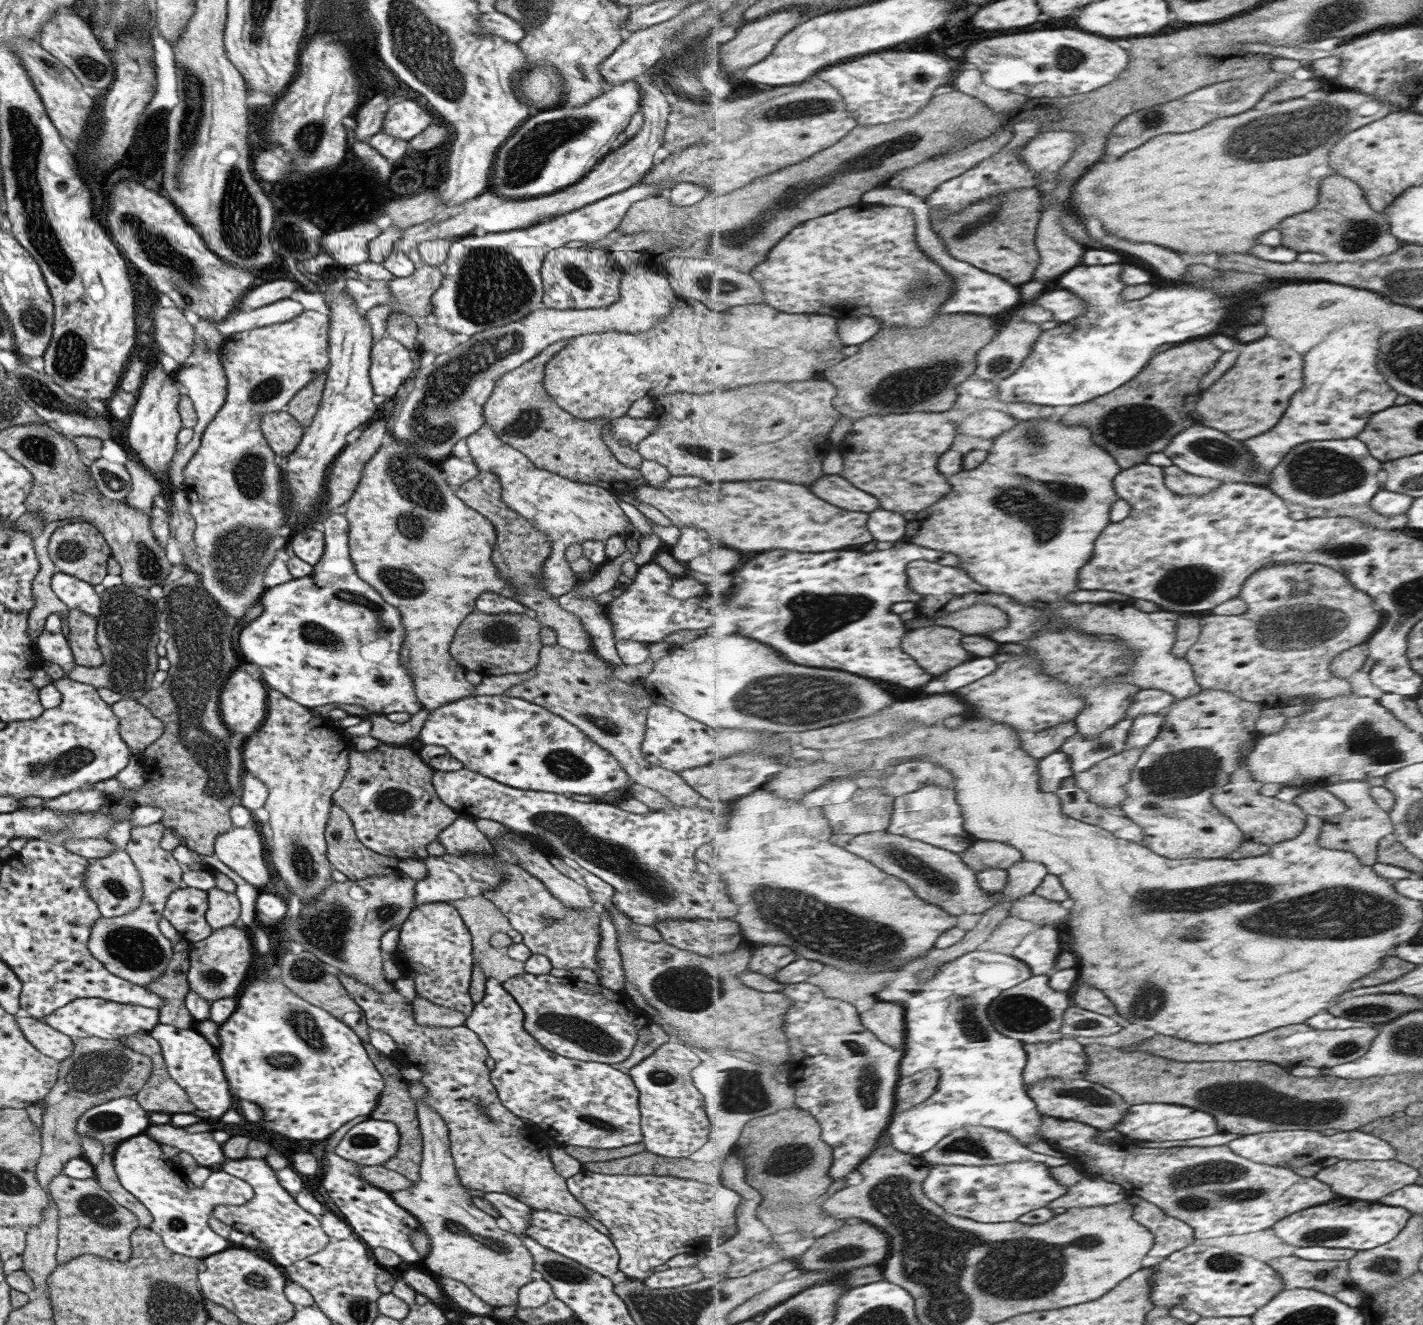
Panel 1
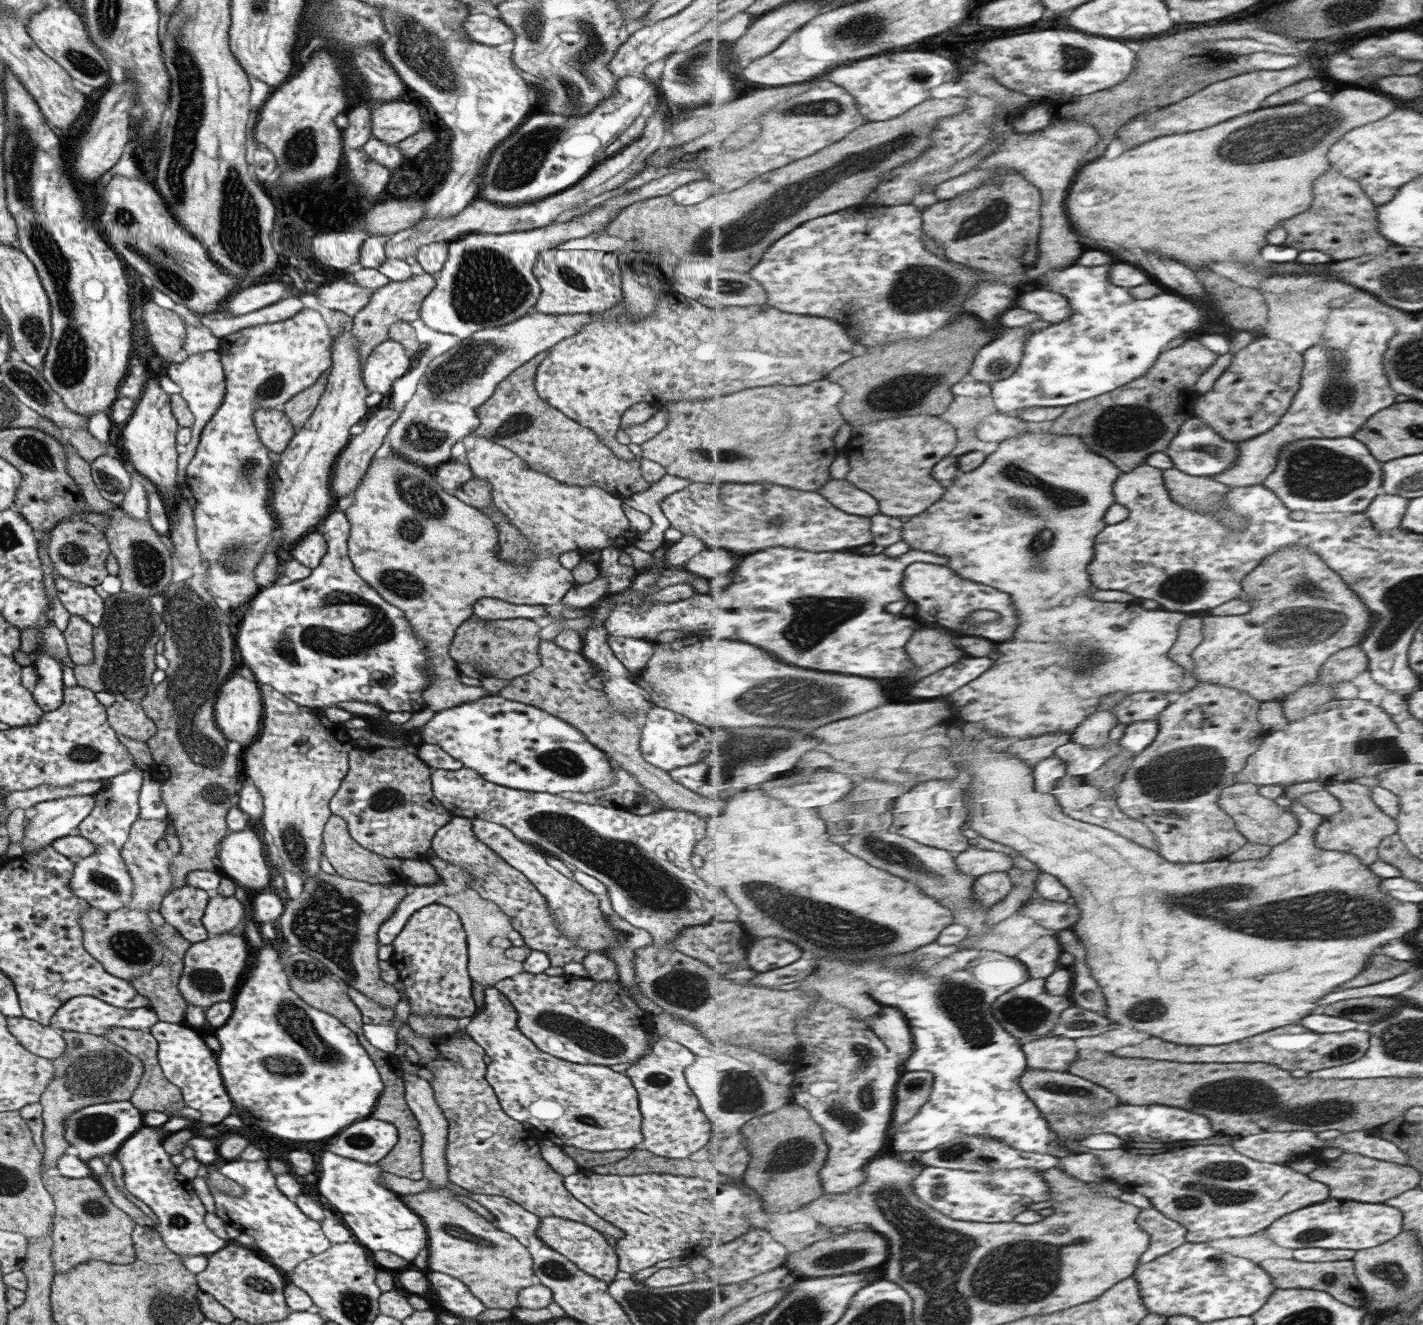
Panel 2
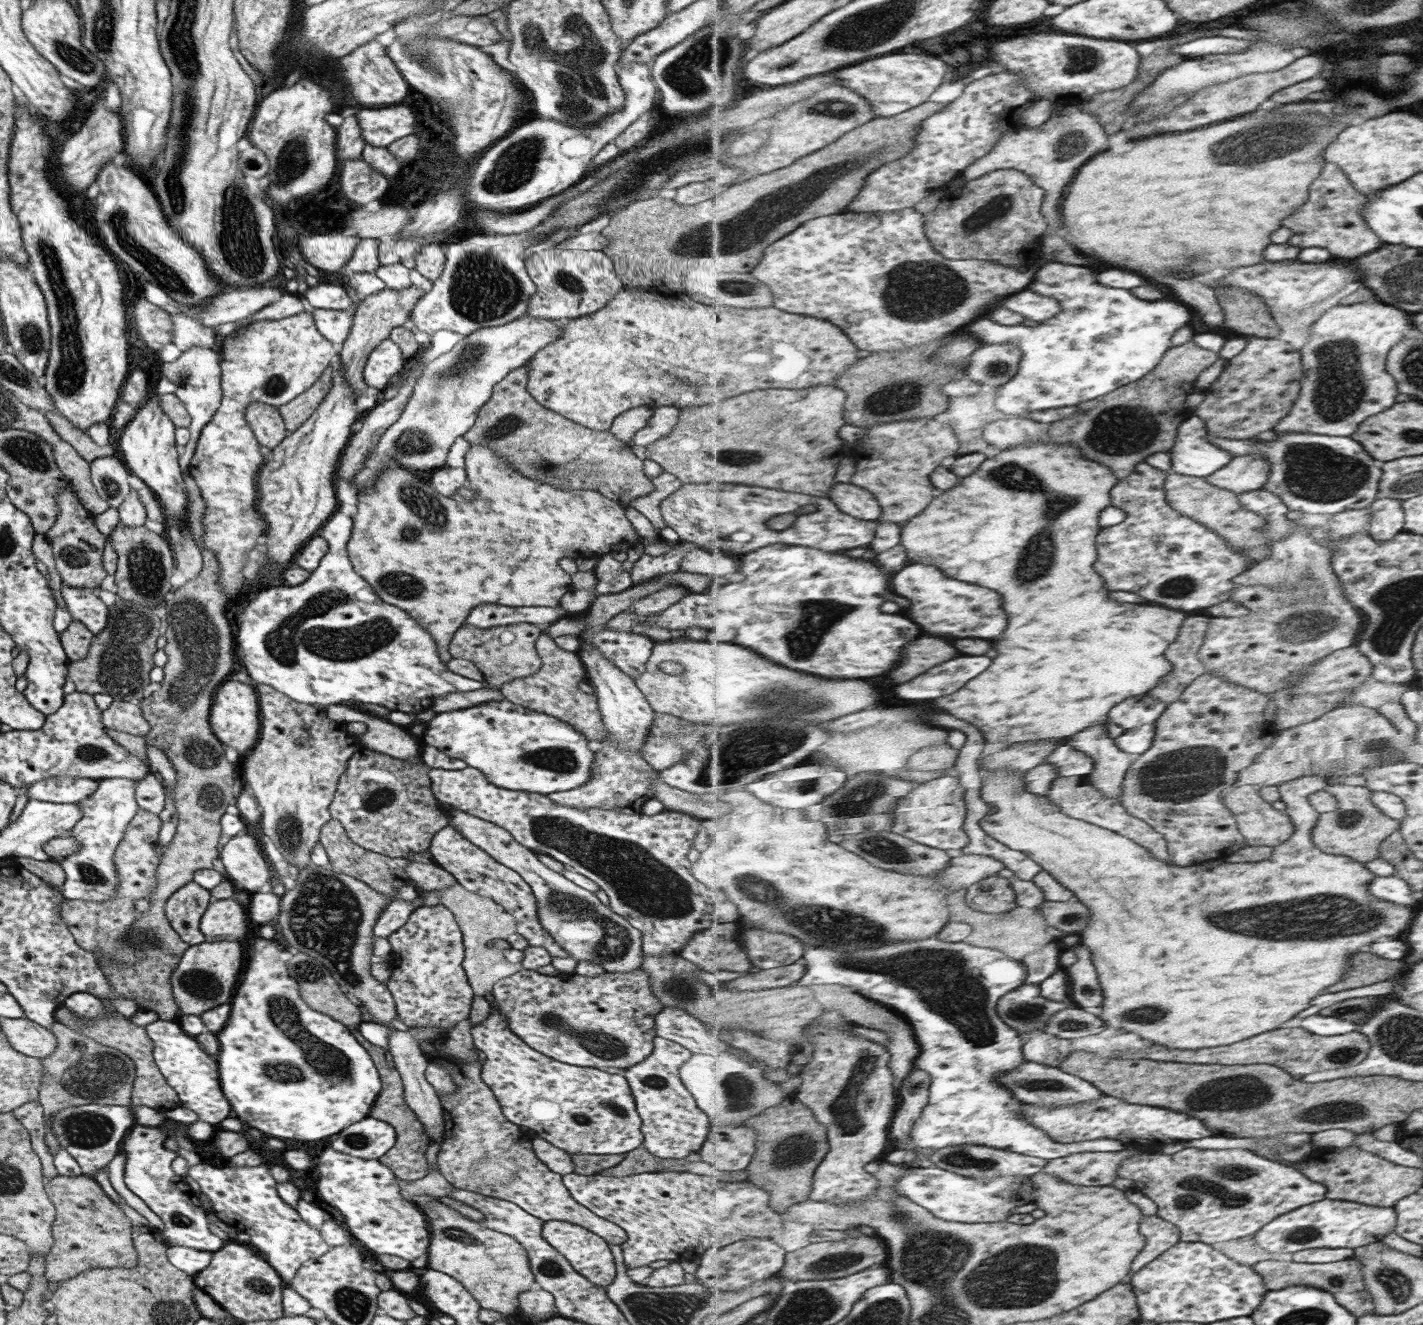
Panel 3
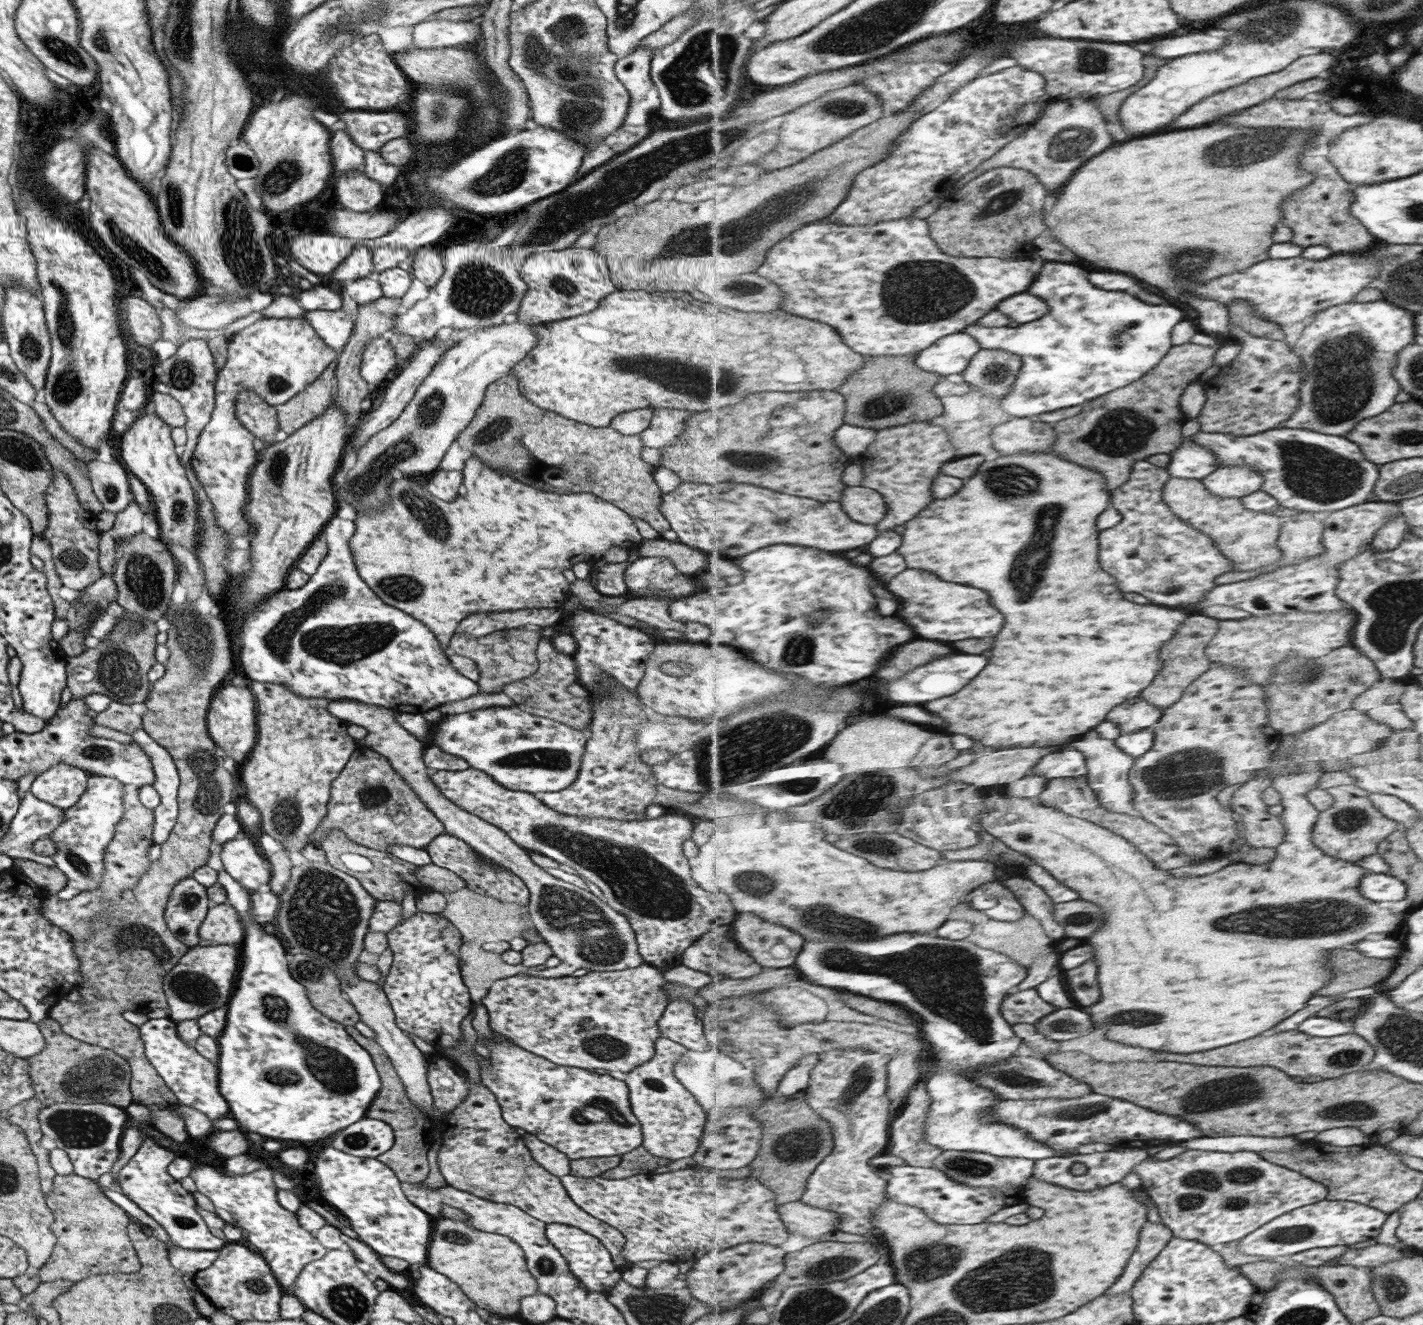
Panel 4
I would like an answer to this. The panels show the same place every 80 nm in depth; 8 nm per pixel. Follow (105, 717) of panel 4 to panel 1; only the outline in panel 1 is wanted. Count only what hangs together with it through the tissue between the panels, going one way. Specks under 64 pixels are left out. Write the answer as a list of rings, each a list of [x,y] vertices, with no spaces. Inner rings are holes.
[[[120,698],[110,705],[118,720],[118,733],[131,754],[138,754],[163,732],[162,720],[156,718],[137,700]]]

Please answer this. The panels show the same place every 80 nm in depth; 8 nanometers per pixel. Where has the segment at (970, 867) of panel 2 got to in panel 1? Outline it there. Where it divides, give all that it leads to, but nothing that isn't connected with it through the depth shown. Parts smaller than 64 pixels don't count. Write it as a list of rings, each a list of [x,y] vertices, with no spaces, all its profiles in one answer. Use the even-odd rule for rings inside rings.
[[[980,839],[962,855],[962,858],[977,873],[988,868],[1009,870],[1010,866],[1023,859],[1022,853],[1015,846]]]

